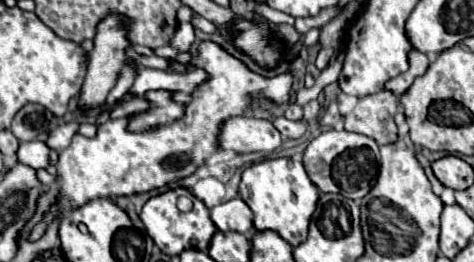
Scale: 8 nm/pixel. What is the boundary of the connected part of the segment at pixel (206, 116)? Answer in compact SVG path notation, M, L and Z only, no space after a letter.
M203 41L199 45L199 53L193 55L191 65L201 67L209 73L209 79L193 91L193 101L187 103L185 117L177 119L167 127L159 127L153 131L143 133L129 133L127 131L127 117L113 119L99 125L97 135L93 139L75 135L71 145L59 153L59 191L61 191L61 205L53 207L51 213L33 229L31 239L39 239L47 225L53 221L55 215L61 213L63 201L69 201L71 207L85 205L97 197L119 197L119 195L133 195L145 193L177 179L191 175L207 157L217 151L217 135L221 123L235 115L245 115L251 103L259 97L265 97L277 105L291 101L291 81L289 73L277 75L273 79L265 79L245 67L243 61L225 53L217 43Z

